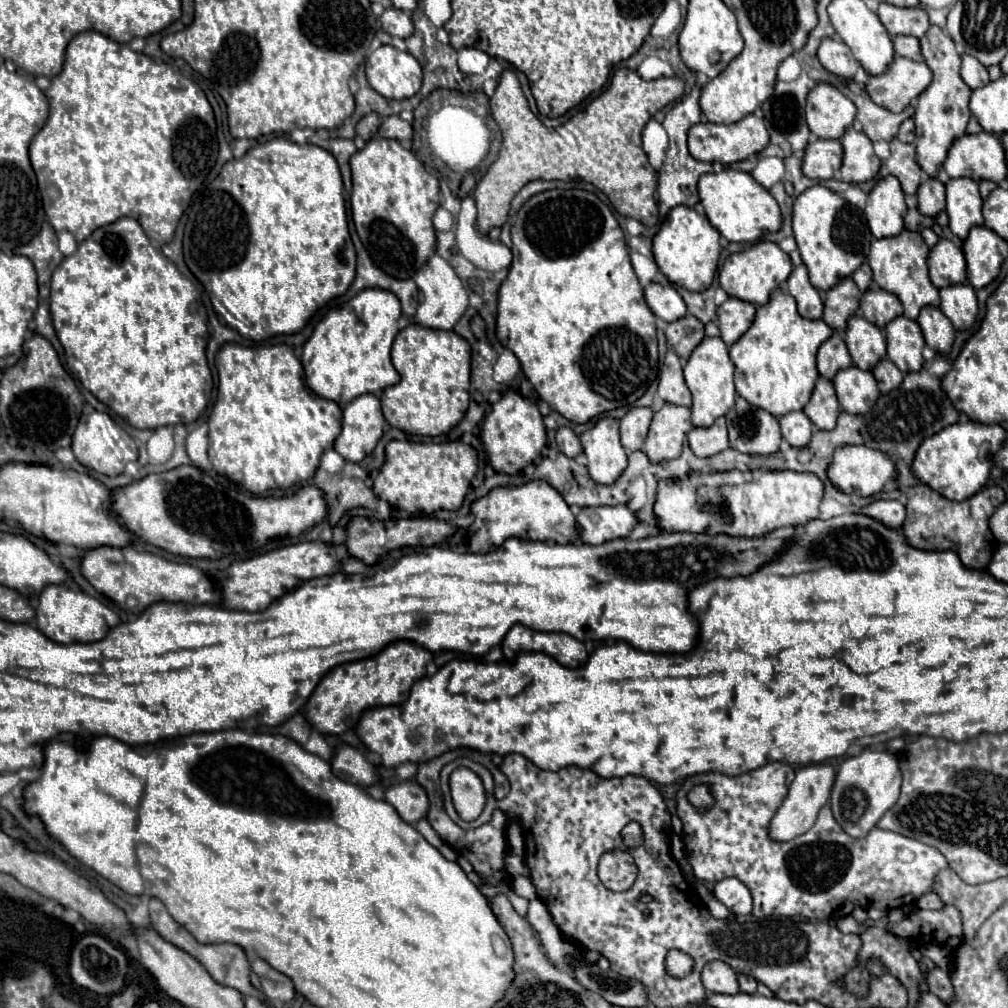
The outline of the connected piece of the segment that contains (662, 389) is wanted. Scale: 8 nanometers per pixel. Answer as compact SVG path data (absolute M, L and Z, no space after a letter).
M667 350L657 392L665 402L671 402L677 406L691 406L691 392L683 380L681 358L673 350Z

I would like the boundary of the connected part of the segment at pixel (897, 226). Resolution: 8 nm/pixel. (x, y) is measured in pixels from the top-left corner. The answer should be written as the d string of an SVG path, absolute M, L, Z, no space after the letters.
M883 176L869 194L865 216L875 238L895 236L903 230L903 214L907 212L901 182L895 176Z

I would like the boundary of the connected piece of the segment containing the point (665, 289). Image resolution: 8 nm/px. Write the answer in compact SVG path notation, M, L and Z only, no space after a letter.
M651 282L645 288L645 300L647 300L647 306L651 308L651 312L655 316L663 318L665 322L675 322L687 314L685 302L673 286L663 286L663 284Z

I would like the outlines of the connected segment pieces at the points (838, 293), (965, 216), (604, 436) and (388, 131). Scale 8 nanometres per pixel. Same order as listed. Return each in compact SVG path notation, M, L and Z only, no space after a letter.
M851 276L839 280L833 288L825 292L823 320L831 324L831 328L845 328L847 316L853 316L859 310L861 294L863 292L857 288Z
M951 178L945 188L947 188L945 210L949 214L949 228L955 236L963 240L971 226L983 224L977 182L973 178Z
M605 416L579 438L591 478L597 484L613 484L627 466L627 454L619 442L619 420Z
M387 116L387 118L383 118L383 122L379 126L379 136L393 138L393 140L411 140L413 128L409 122L401 120L399 116Z

